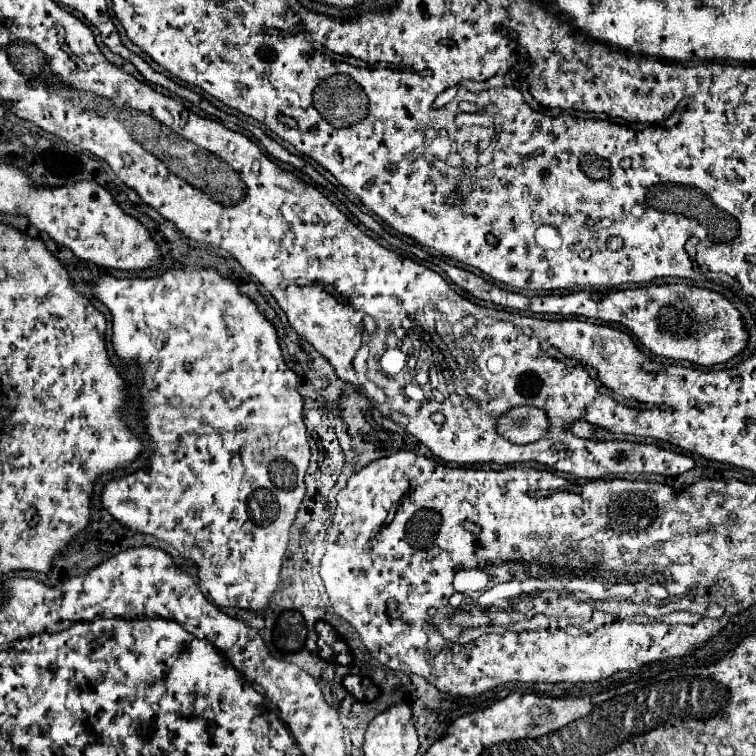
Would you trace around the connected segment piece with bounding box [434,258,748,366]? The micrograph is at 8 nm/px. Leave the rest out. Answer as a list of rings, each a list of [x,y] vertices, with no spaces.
[[[436,258],[434,262],[448,274],[448,278],[454,284],[458,284],[462,290],[480,300],[540,314],[584,316],[604,322],[616,322],[626,326],[640,340],[640,344],[644,344],[656,356],[666,356],[672,360],[688,360],[698,366],[716,366],[742,354],[748,344],[748,330],[744,328],[742,314],[726,296],[708,288],[698,288],[690,284],[662,284],[662,286],[650,284],[632,290],[610,290],[610,292],[580,290],[560,296],[556,294],[522,296],[510,290],[502,290],[468,270],[450,266],[440,258]]]

